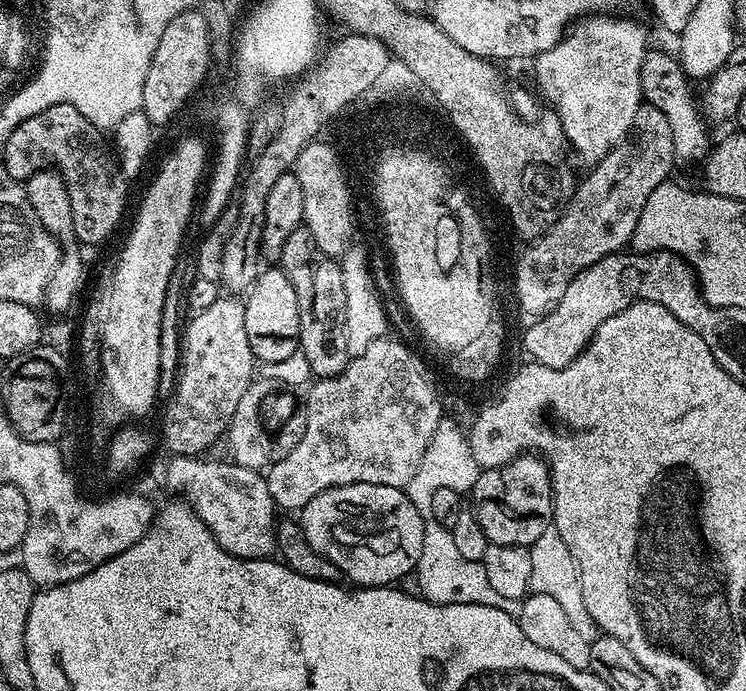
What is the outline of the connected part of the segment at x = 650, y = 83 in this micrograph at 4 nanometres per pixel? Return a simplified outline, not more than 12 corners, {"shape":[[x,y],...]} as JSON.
{"shape":[[649,51],[640,95],[682,161],[710,151],[705,117],[675,55]]}

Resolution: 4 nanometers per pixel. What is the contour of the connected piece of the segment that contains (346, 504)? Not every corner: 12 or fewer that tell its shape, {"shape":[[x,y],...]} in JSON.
{"shape":[[343,484],[298,512],[308,545],[356,586],[416,571],[407,491]]}

